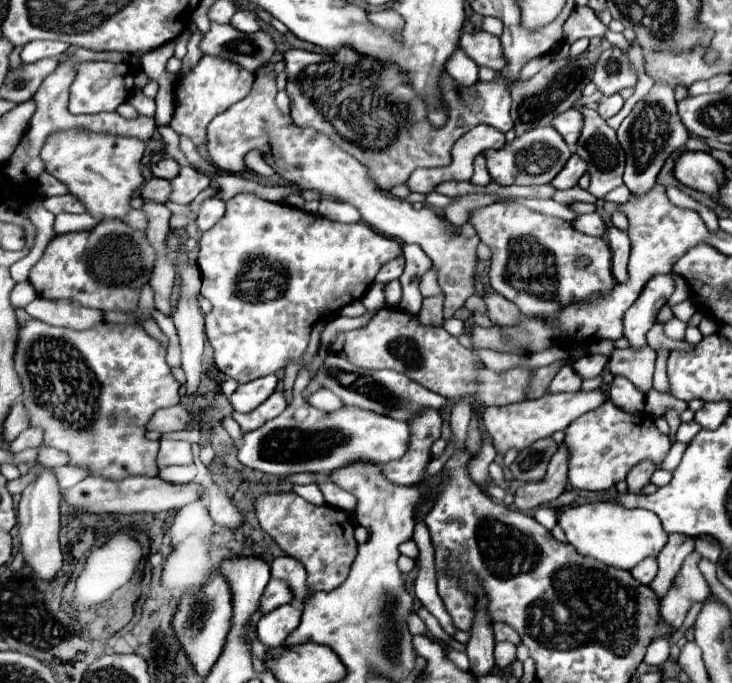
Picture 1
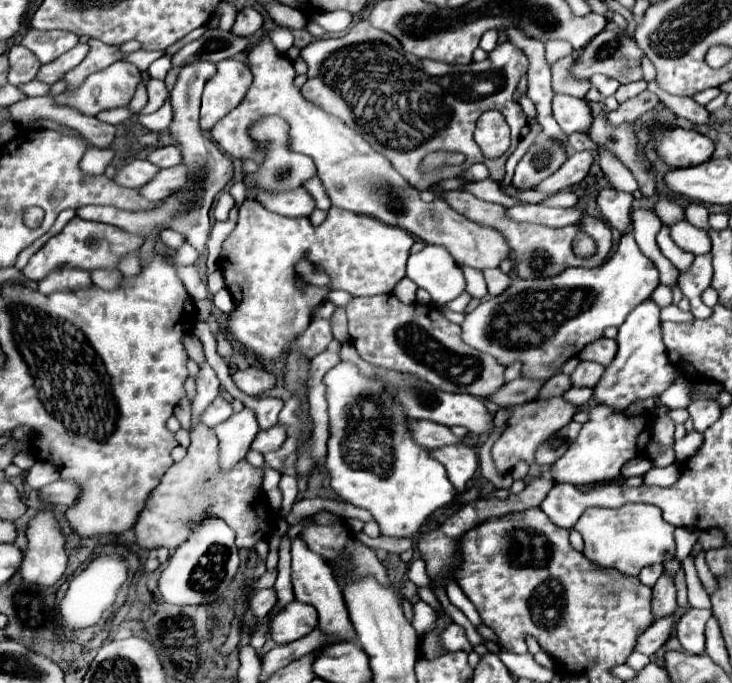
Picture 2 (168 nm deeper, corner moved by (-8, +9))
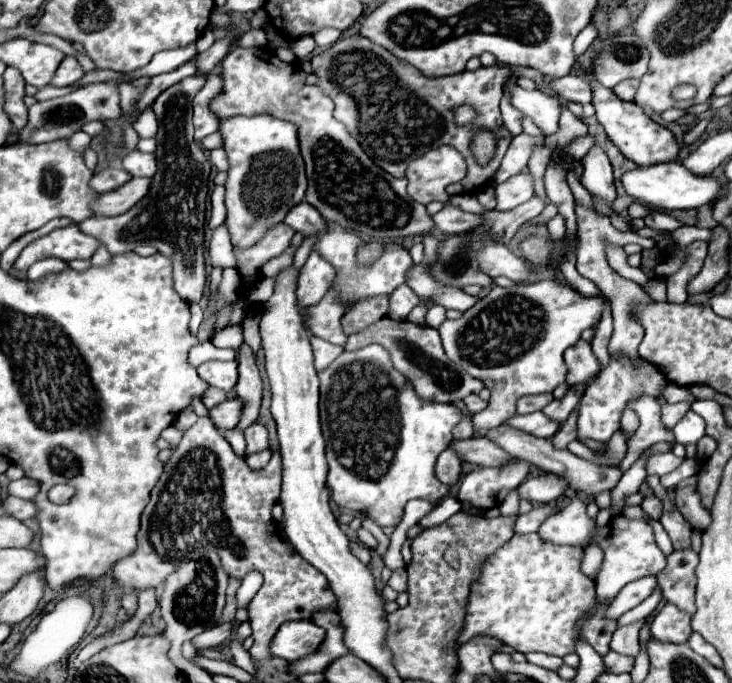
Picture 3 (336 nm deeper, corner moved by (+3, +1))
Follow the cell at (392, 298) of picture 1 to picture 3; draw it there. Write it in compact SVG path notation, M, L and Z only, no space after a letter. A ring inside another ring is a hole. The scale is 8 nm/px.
M402 284L400 288L396 288L390 294L390 312L388 312L388 316L392 320L406 320L406 316L418 304L420 304L420 298L412 292L412 288L408 288L406 284Z

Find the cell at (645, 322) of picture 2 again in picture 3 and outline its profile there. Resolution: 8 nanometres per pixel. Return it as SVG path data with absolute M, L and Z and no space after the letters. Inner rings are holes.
M612 356L610 364L600 370L598 378L584 390L584 396L578 404L580 416L578 416L578 440L584 442L588 438L606 442L616 430L620 430L620 416L626 408L626 404L640 396L650 394L658 398L662 394L662 388L666 386L666 378L656 370L656 366L640 360L638 364L632 364L628 360L616 360Z

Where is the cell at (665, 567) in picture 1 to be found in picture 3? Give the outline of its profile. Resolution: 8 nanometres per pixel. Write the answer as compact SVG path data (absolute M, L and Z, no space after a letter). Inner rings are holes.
M642 620L630 624L630 626L624 626L624 628L618 628L612 636L612 642L610 642L610 650L622 654L622 656L630 656L630 658L636 658L638 652L640 652L640 642L638 642L638 632L642 628Z

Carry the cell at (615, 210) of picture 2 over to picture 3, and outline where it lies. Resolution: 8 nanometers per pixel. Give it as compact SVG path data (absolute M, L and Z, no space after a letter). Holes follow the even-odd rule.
M594 144L590 152L582 158L582 164L584 164L582 186L592 196L602 198L604 202L612 202L616 198L616 188L612 180L612 166L606 152L598 144Z

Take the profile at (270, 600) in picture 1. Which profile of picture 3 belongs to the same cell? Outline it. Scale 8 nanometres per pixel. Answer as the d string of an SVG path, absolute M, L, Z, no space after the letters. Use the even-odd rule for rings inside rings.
M220 624L212 630L206 630L202 632L200 636L194 636L192 638L192 646L200 652L204 648L214 648L218 644L222 644L224 640L228 640L232 636L232 624Z

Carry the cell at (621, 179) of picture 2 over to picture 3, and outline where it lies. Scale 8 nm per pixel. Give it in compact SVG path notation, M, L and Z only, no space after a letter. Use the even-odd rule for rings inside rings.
M566 106L560 108L560 130L552 136L546 138L546 146L556 150L556 148L564 148L572 138L585 136L588 128L582 120L578 120Z

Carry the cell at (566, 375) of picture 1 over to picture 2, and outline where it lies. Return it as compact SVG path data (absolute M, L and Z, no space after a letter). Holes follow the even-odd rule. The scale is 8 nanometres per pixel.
M555 374L553 378L549 378L541 392L539 392L539 398L549 398L549 396L559 396L563 392L567 392L571 388L571 376L567 374Z

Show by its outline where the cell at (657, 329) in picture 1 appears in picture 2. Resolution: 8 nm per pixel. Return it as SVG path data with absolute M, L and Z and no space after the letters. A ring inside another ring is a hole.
M660 284L652 293L651 297L657 301L657 304L662 307L667 307L672 303L672 291L667 286Z

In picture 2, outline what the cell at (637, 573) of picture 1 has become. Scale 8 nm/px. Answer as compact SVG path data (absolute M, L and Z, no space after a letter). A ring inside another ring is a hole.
M661 564L647 566L647 568L643 568L643 572L639 574L639 580L643 580L643 584L647 584L647 586L653 586L653 584L657 582L657 578L661 576L661 572L663 572L663 566L661 566Z

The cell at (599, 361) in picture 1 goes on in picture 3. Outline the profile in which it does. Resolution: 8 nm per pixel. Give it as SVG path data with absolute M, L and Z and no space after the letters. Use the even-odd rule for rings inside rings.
M584 384L572 386L562 400L552 400L542 412L544 412L548 418L552 418L552 420L556 420L556 422L562 424L562 422L568 418L568 414L576 408L576 404L580 402L580 396L584 394L584 388L586 388Z

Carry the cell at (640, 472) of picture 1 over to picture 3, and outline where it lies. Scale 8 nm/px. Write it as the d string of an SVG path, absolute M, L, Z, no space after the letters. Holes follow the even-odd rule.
M676 402L676 404L662 406L662 422L664 422L664 426L672 430L688 410L690 410L690 402Z

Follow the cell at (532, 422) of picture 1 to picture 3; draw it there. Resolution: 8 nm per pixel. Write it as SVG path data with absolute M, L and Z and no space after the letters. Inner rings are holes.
M516 460L516 464L500 468L478 466L462 478L456 498L478 510L496 508L512 490L516 490L526 480L528 468L530 464L524 460Z

